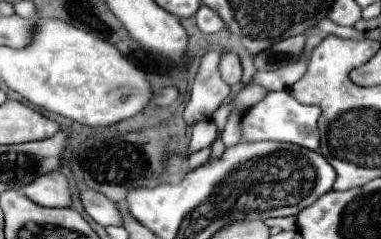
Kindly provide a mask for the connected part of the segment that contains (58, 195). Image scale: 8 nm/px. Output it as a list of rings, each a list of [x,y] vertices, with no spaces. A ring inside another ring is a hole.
[[[49,173],[37,177],[21,189],[31,201],[43,207],[71,207],[71,185],[63,173]]]

